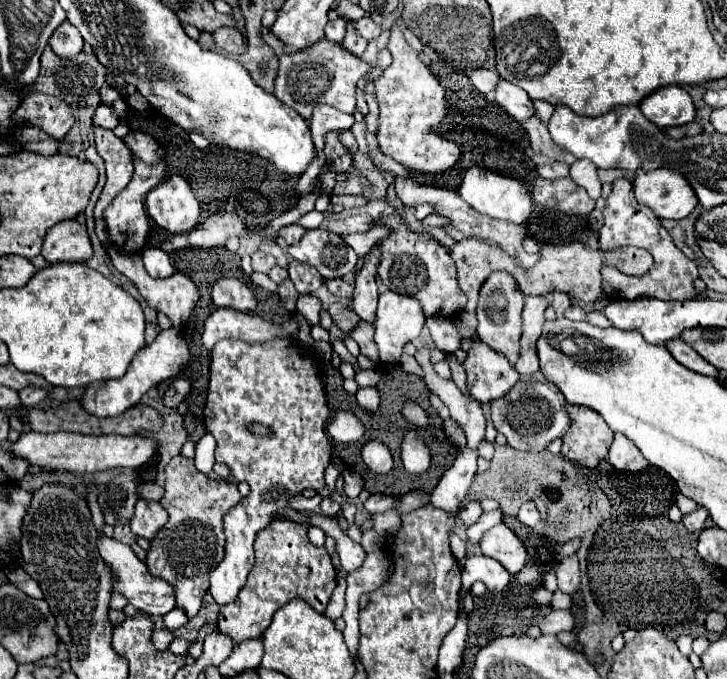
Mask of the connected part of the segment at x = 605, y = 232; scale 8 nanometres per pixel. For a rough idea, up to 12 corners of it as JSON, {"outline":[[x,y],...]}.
{"outline":[[613,181],[599,249],[635,245],[649,275],[601,269],[607,299],[695,297],[697,265],[673,245],[631,181]]}

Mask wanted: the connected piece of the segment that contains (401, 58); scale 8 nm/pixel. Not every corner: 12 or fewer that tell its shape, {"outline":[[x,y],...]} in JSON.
{"outline":[[391,29],[393,63],[375,81],[379,147],[411,171],[451,169],[435,133],[445,89]]}

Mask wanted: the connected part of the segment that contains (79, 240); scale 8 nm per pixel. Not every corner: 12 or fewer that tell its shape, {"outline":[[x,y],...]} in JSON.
{"outline":[[75,219],[53,225],[41,255],[49,263],[89,259],[87,227]]}

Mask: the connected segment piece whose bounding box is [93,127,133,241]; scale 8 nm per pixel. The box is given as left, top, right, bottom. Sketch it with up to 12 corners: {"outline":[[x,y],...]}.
{"outline":[[95,131],[107,183],[95,205],[105,241],[103,209],[131,181],[131,151],[113,131]]}

